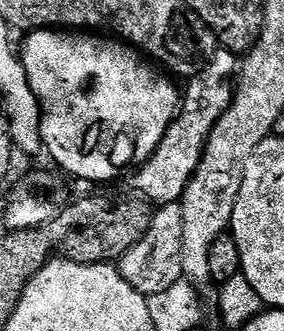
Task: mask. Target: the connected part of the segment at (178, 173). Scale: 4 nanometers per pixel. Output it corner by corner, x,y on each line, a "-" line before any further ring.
228,52
223,56
212,58
204,71
187,83
188,91
183,91
176,118
170,124
170,128
166,128
166,136
162,136
156,151
131,175
132,186
136,189
133,191
145,202
153,203
157,207
179,202
190,180
196,175
210,132
230,108
236,89
237,55

